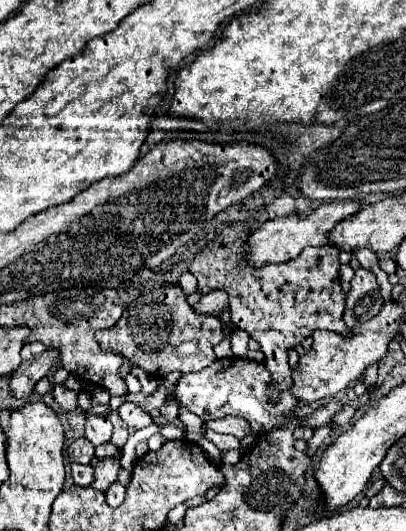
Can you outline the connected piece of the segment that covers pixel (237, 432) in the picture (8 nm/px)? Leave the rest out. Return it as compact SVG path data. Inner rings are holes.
M237 416L219 418L219 420L207 420L205 428L213 430L213 432L219 432L219 434L231 434L237 440L243 440L245 436L251 434L251 426L243 418L237 418Z

